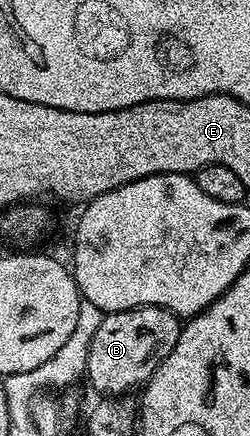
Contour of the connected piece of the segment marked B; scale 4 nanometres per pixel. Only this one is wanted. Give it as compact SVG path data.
M137 307L103 314L100 329L96 329L96 337L92 337L92 345L88 349L85 378L90 379L102 397L137 392L145 387L152 373L156 373L160 361L172 353L179 330L179 316L163 307Z

